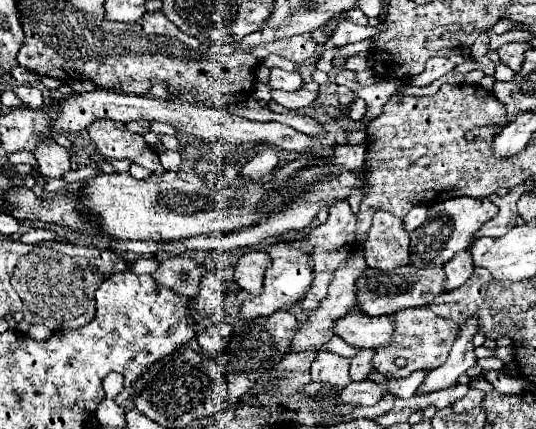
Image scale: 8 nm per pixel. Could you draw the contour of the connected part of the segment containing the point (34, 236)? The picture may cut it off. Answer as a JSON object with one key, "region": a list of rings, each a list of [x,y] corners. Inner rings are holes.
{"region":[[[31,227],[25,235],[21,235],[21,241],[23,243],[39,243],[39,241],[53,241],[53,239],[59,239],[59,241],[67,241],[63,235],[55,233],[55,231],[49,231],[49,229],[37,229],[37,227]]]}

